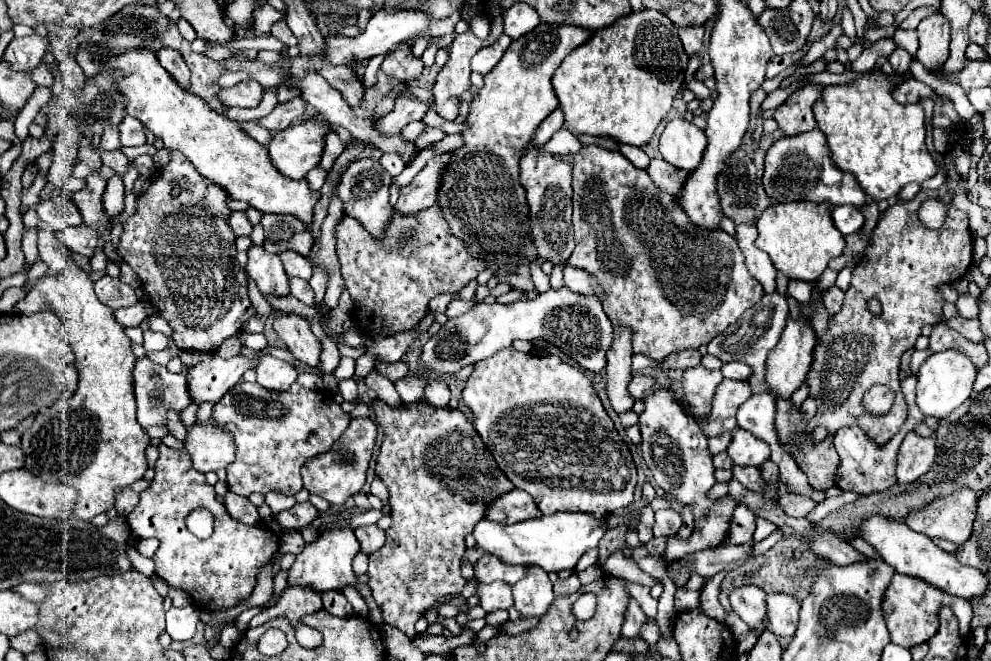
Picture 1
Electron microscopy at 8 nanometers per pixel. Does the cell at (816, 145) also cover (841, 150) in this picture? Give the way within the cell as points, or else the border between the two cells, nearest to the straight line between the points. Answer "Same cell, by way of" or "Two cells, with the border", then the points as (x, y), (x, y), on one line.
Two cells, with the border (817, 128), (820, 128), (826, 136), (832, 161), (834, 161), (836, 167), (842, 171), (854, 174), (859, 186), (862, 187), (869, 200)

